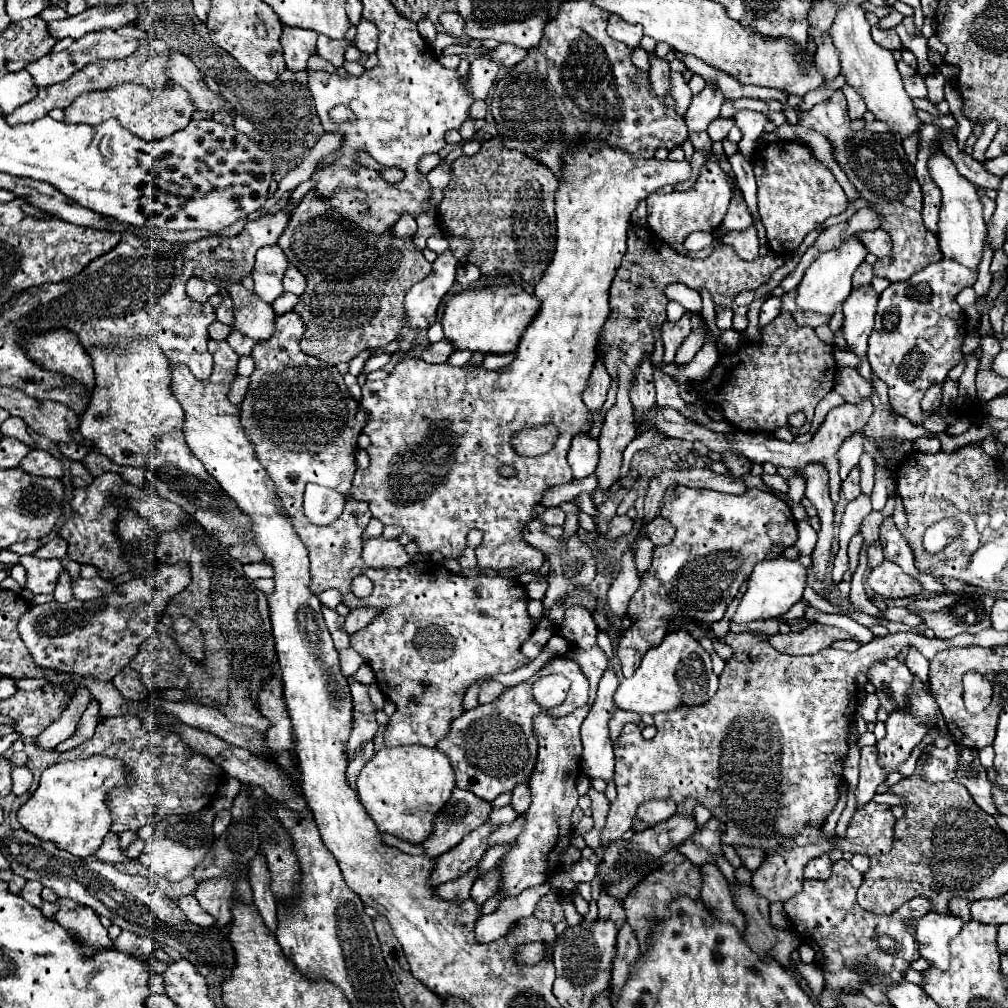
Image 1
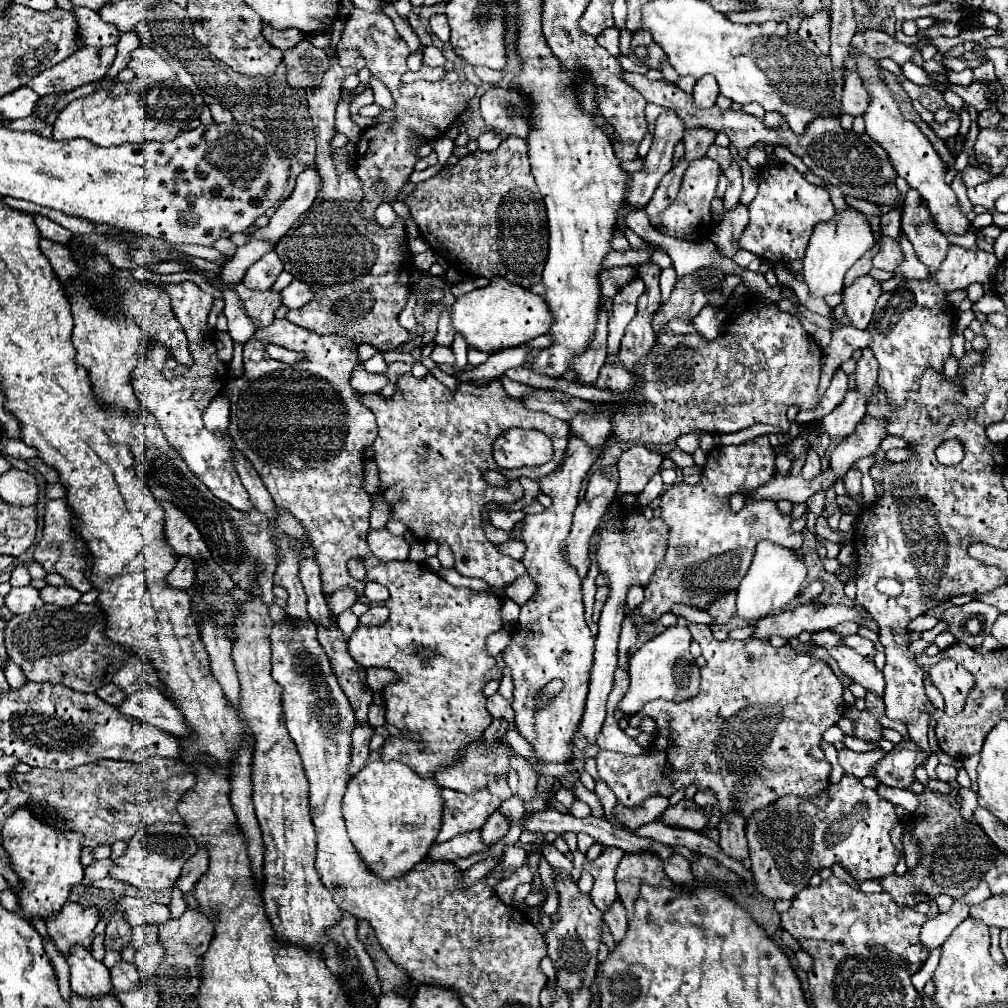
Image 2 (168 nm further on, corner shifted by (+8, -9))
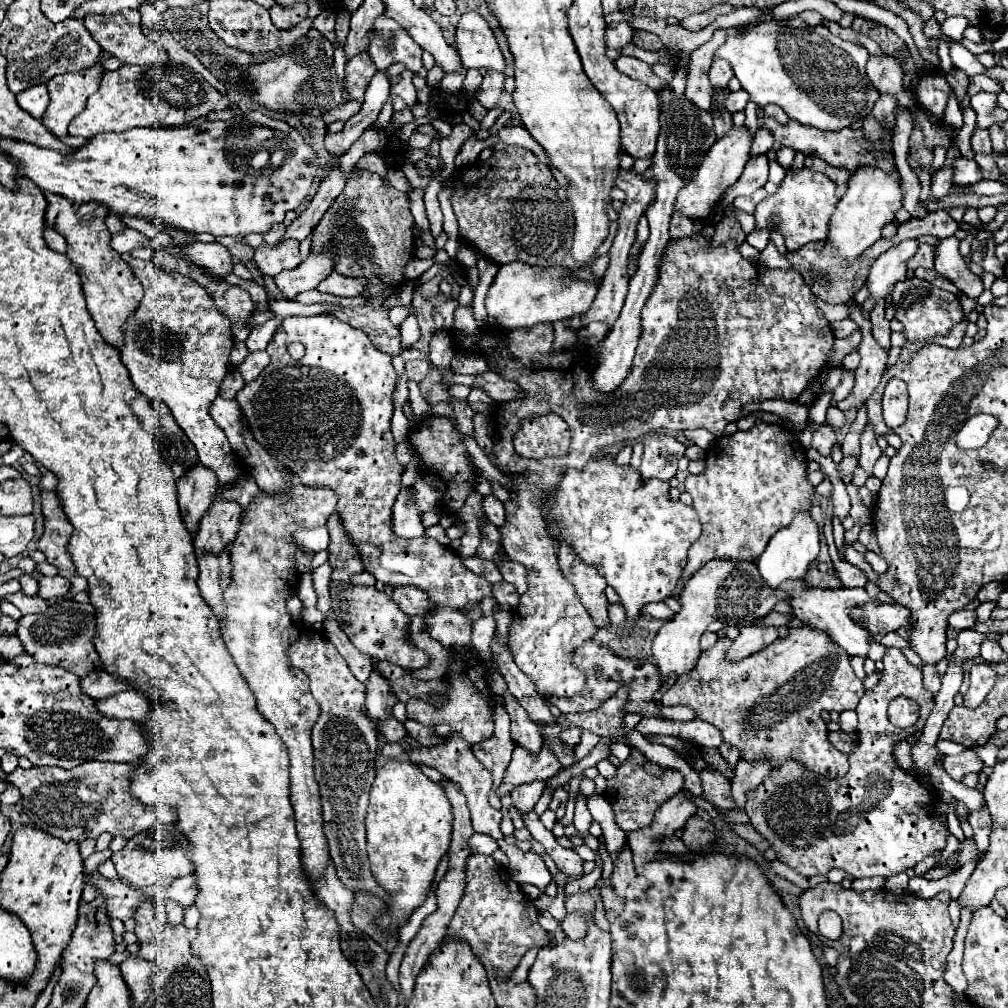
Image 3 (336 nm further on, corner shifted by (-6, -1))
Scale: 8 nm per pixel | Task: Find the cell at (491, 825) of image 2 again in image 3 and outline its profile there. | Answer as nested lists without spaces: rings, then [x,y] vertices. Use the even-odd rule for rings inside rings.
[[[531,782],[531,784],[523,784],[519,788],[515,788],[511,792],[511,800],[513,800],[513,808],[519,814],[529,814],[533,810],[533,806],[537,804],[537,800],[541,798],[545,788],[545,782]],[[527,808],[527,810],[525,810]]]

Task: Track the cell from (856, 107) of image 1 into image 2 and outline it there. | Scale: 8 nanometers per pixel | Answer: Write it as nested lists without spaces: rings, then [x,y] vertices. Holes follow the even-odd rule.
[[[847,72],[841,106],[845,114],[853,116],[861,116],[865,106],[869,106],[869,94],[865,94],[865,86],[861,86],[861,78],[857,78],[855,72]]]

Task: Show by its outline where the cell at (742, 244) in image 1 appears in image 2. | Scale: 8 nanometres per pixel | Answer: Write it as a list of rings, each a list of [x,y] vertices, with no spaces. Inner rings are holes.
[[[739,202],[733,210],[725,214],[721,224],[713,226],[713,232],[709,238],[727,258],[731,258],[739,250],[739,236],[745,230],[747,222],[749,222],[749,210],[745,204]]]

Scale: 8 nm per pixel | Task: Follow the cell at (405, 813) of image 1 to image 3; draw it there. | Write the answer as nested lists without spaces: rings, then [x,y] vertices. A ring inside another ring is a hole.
[[[387,760],[375,776],[375,782],[371,786],[369,796],[369,808],[367,808],[367,854],[371,862],[371,870],[375,880],[389,892],[389,908],[387,908],[387,920],[379,918],[379,926],[401,926],[407,922],[411,912],[423,904],[429,886],[435,876],[435,868],[441,860],[441,856],[449,850],[451,844],[451,824],[453,824],[453,812],[451,804],[445,796],[445,790],[431,782],[419,766],[407,762],[407,760]]]

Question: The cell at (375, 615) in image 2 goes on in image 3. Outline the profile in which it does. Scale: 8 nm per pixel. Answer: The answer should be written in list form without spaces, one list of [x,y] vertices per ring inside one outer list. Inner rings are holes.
[[[401,586],[393,590],[393,600],[411,616],[427,614],[427,594],[415,586]]]

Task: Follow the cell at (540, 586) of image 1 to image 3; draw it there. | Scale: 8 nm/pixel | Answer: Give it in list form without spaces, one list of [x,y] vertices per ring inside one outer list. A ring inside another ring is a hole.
[[[505,562],[505,564],[499,564],[497,568],[503,574],[503,580],[511,582],[513,586],[517,586],[517,592],[519,594],[525,594],[529,590],[529,584],[527,584],[527,568],[523,564]]]

